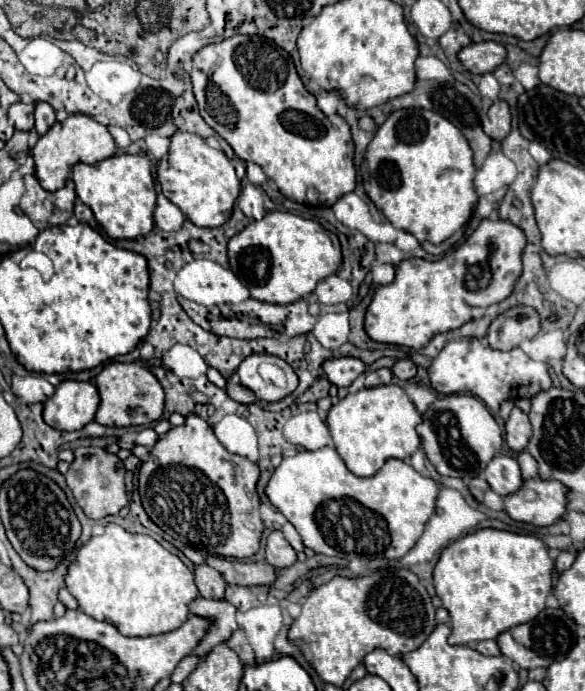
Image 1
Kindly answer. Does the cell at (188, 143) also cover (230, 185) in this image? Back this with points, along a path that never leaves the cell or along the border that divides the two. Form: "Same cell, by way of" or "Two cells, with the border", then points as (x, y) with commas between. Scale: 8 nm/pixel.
Same cell, by way of (223, 165)

